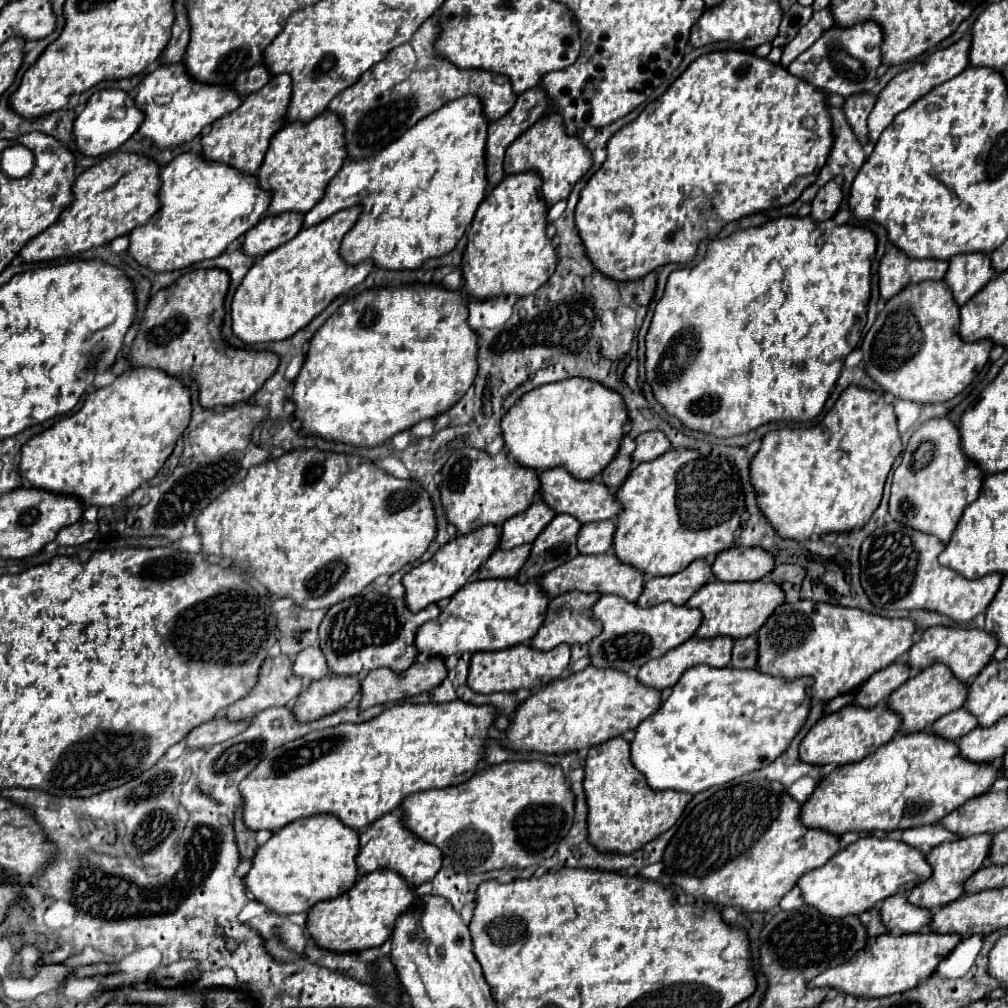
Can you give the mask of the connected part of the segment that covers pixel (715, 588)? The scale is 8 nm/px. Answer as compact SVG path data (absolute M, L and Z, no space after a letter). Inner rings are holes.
M712 580L706 586L702 586L690 600L688 608L698 608L704 614L702 626L698 628L698 638L714 638L714 636L730 636L734 640L756 634L760 626L772 616L772 610L776 606L784 604L784 590L774 582L738 582L738 584L726 584L720 580Z

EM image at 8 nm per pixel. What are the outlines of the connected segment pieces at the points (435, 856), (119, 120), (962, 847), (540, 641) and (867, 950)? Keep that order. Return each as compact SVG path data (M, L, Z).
M396 808L394 812L382 816L374 824L370 824L360 834L360 854L356 858L358 870L362 874L376 872L376 870L394 870L400 876L404 876L412 886L420 886L424 882L430 882L436 872L442 868L442 852L440 848L426 844L424 840L418 840L406 826L404 826L404 810Z
M100 90L94 92L82 110L82 114L74 122L74 136L76 146L86 156L100 156L118 150L142 124L144 114L134 106L134 98L124 90Z
M976 834L976 836L968 836L968 838L960 838L954 842L944 842L940 846L936 846L930 854L928 854L928 862L932 866L932 876L922 882L920 886L916 886L912 890L912 894L908 896L908 900L916 906L924 906L928 910L938 910L944 904L958 900L964 894L964 882L976 872L980 870L982 862L988 858L990 854L990 842L992 842L992 834Z
M574 590L574 592L566 592L558 598L554 598L548 606L548 614L546 614L542 628L532 638L532 646L536 650L552 650L558 644L570 644L570 646L572 644L588 644L602 630L600 620L594 618L594 614L592 614L592 606L598 602L600 596L602 594L586 594L586 592Z
M914 932L914 934L882 934L870 940L860 952L848 962L826 970L816 976L810 986L830 986L844 994L854 994L858 998L882 998L892 996L902 990L916 988L922 980L928 980L938 964L956 948L962 938L956 934L936 934L936 932Z

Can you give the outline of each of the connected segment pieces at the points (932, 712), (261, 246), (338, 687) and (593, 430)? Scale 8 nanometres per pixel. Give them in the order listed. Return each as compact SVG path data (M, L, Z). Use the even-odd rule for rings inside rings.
M932 664L924 670L920 670L910 680L906 680L898 690L894 690L888 698L888 706L902 716L904 732L920 732L920 730L926 730L928 726L932 726L940 716L962 708L964 698L966 698L966 684L956 680L948 666Z
M284 212L266 216L256 228L248 230L244 236L244 252L250 256L264 256L270 250L292 240L302 230L304 216L300 212Z
M358 676L322 678L300 692L292 712L298 722L312 722L344 708L356 694L360 694Z
M574 376L568 380L538 386L532 392L524 394L504 416L502 434L506 440L508 454L516 462L522 462L522 466L528 466L534 470L562 466L570 474L574 474L578 480L592 480L598 474L602 474L602 470L614 460L614 456L620 448L620 442L624 438L626 422L628 422L628 412L626 412L626 404L624 404L620 392L616 392L600 382Z

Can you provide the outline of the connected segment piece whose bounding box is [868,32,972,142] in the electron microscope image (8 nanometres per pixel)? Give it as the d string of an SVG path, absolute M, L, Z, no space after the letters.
M970 32L964 34L956 44L944 48L944 50L936 50L930 56L926 56L924 60L916 62L912 68L900 72L898 76L894 76L886 88L880 92L878 102L874 106L874 110L868 116L868 130L870 130L870 140L876 142L880 138L880 134L884 132L884 128L894 120L896 114L904 112L908 106L912 106L918 98L922 98L924 94L928 94L932 88L936 88L938 84L944 84L946 80L958 76L964 68L968 68L968 46L970 46Z

